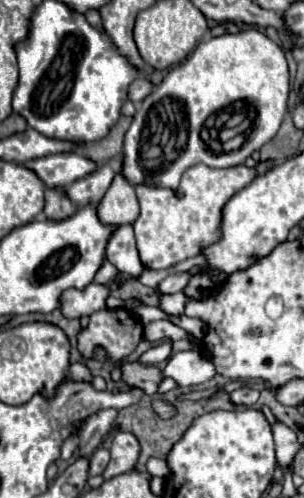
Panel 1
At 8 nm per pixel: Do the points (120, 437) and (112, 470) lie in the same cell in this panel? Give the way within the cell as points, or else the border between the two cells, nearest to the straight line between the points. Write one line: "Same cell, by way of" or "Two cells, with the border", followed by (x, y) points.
Same cell, by way of (132, 440), (134, 449)

